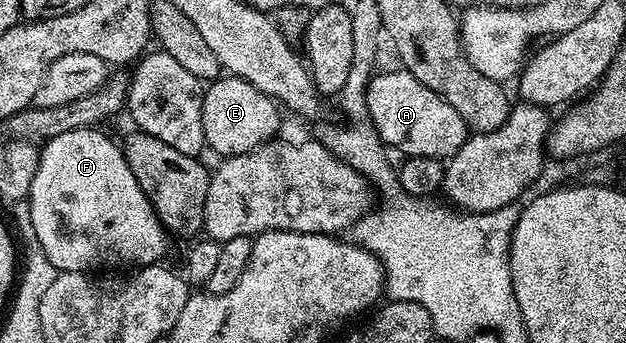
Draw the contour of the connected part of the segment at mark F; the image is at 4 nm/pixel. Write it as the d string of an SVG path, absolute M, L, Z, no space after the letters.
M97 127L73 128L68 130L68 134L60 134L52 137L51 140L45 141L38 154L36 178L32 178L32 186L28 197L32 210L32 227L36 229L36 238L40 238L40 246L44 246L44 254L48 254L48 262L52 262L52 266L57 268L59 272L85 272L90 274L95 270L134 270L139 266L159 263L163 259L162 255L166 252L168 233L162 227L152 202L144 194L144 190L140 190L140 182L136 182L136 174L132 174L119 141L116 142L112 137L105 136L104 133L98 131L102 130Z

